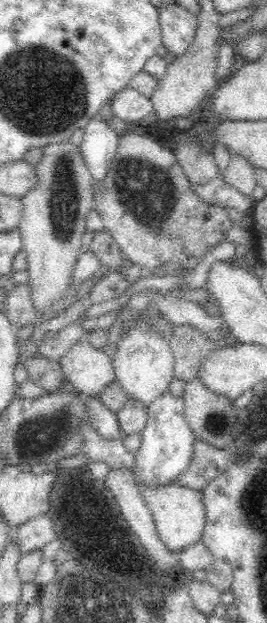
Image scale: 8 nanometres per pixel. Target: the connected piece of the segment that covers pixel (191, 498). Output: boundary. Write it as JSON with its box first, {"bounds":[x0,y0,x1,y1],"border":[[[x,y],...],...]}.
{"bounds":[132,478,204,552],"border":[[[134,478],[132,484],[136,487],[144,504],[148,507],[160,540],[172,551],[178,552],[201,538],[204,528],[204,505],[200,491],[180,486],[178,483],[151,484],[151,481]]]}

